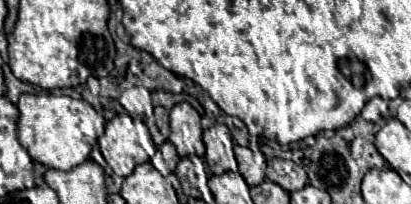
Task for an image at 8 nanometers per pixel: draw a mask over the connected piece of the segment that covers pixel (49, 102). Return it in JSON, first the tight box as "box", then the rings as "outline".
{"box":[17,93,105,171],"outline":[[[59,93],[22,94],[17,109],[21,113],[17,129],[19,143],[27,149],[33,161],[59,171],[71,171],[85,163],[105,130],[105,119],[87,101]]]}

